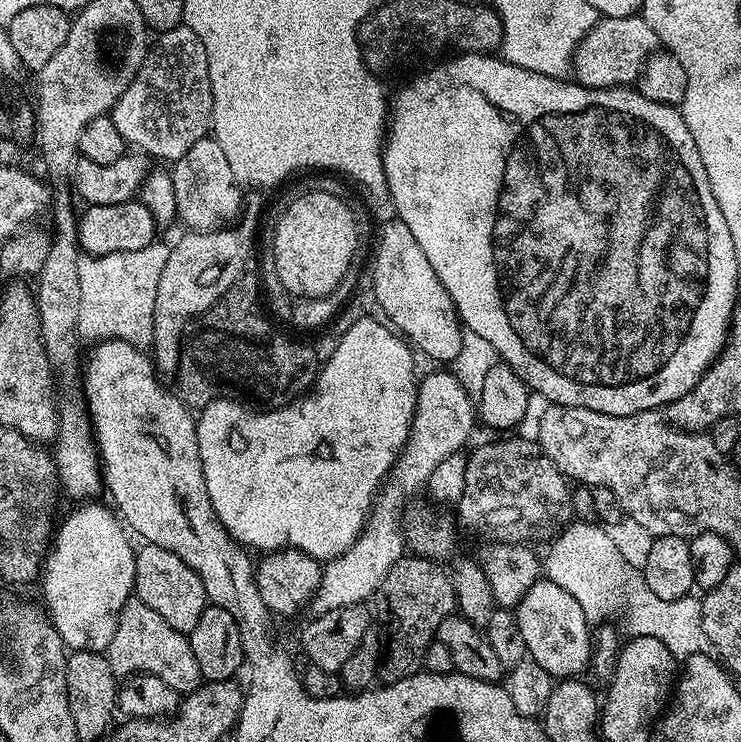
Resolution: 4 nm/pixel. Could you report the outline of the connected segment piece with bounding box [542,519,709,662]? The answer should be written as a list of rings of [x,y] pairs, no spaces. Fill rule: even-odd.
[[[573,519],[571,524],[555,537],[557,540],[553,542],[548,557],[546,555],[543,557],[542,568],[547,579],[553,580],[558,586],[562,586],[562,590],[566,590],[566,594],[571,594],[577,600],[578,606],[582,606],[582,614],[586,614],[589,625],[603,625],[605,622],[611,621],[608,620],[611,616],[618,615],[620,608],[624,608],[624,628],[628,631],[629,637],[649,635],[650,638],[658,638],[680,662],[687,660],[690,656],[701,655],[709,647],[709,643],[702,630],[700,600],[692,594],[677,600],[658,598],[646,586],[643,575],[637,569],[635,572],[624,561],[624,556],[620,553],[615,538],[608,532],[611,531],[599,522]]]

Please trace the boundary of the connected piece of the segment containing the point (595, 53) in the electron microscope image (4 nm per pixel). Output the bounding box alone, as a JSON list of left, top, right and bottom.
[572,14,661,88]

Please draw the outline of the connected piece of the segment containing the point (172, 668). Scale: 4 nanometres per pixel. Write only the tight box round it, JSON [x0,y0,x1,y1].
[106,598,202,694]

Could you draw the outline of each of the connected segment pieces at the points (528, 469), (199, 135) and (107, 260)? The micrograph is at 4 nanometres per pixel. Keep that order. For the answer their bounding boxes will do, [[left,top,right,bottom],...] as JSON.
[[459,440,573,542],[110,26,212,162],[77,242,170,350]]

